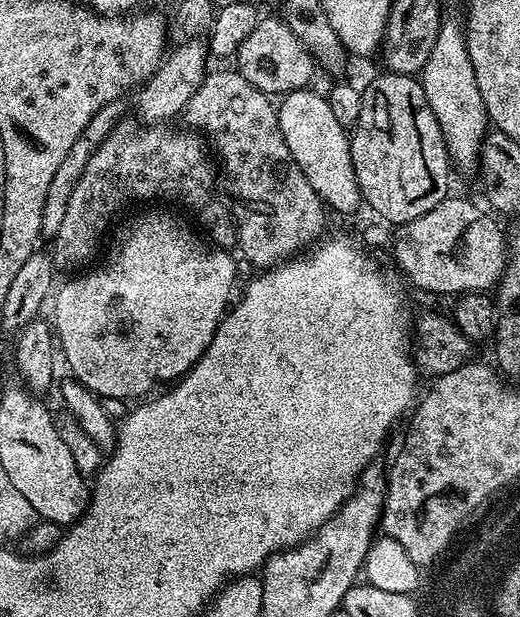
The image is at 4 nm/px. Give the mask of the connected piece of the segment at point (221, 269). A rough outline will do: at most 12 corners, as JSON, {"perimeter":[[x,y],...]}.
{"perimeter":[[154,211],[53,296],[69,374],[137,400],[205,353],[231,252]]}

